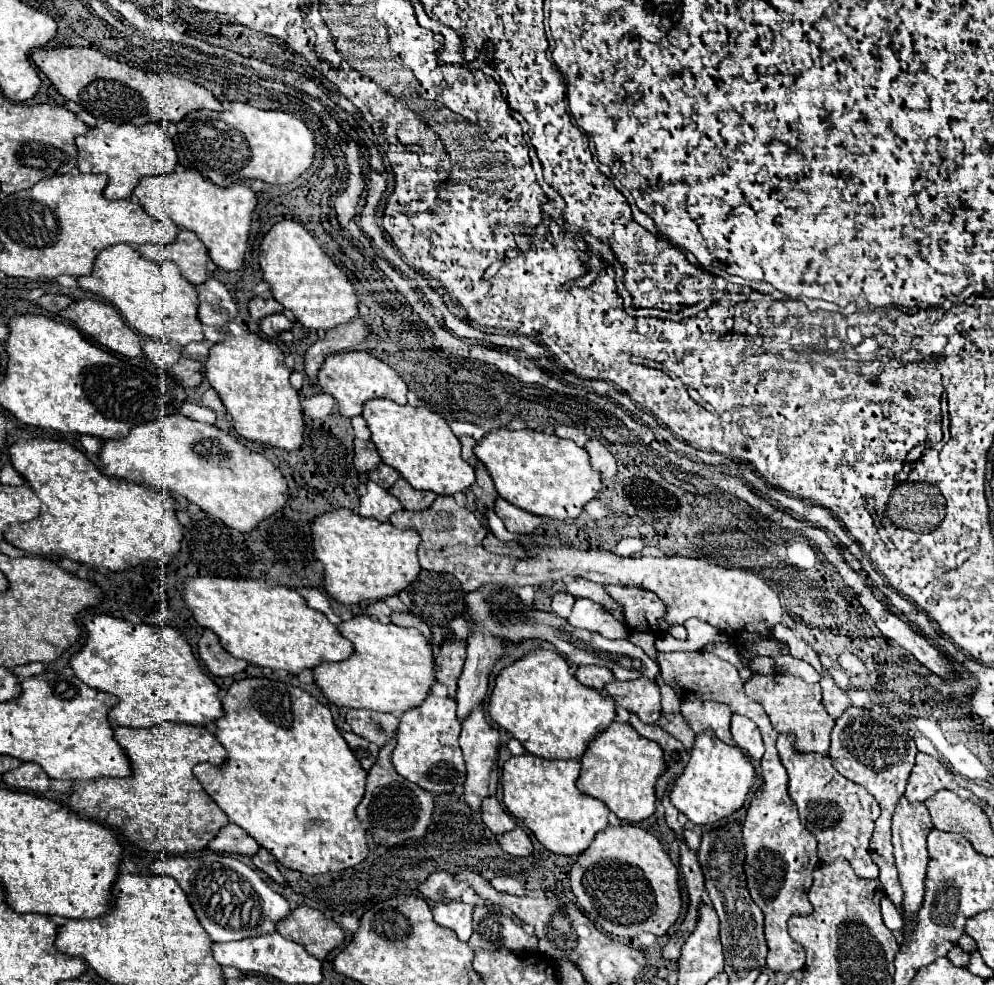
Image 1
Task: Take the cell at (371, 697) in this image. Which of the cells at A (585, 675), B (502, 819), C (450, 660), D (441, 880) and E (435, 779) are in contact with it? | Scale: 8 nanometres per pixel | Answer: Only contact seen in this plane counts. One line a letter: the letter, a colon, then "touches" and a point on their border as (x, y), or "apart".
A: apart
B: apart
C: touches (434, 668)
D: apart
E: touches (414, 706)

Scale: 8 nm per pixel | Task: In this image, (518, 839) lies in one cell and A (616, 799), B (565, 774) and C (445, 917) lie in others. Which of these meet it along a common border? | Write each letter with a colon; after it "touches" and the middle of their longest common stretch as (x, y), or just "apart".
A: apart
B: touches (526, 829)
C: apart

